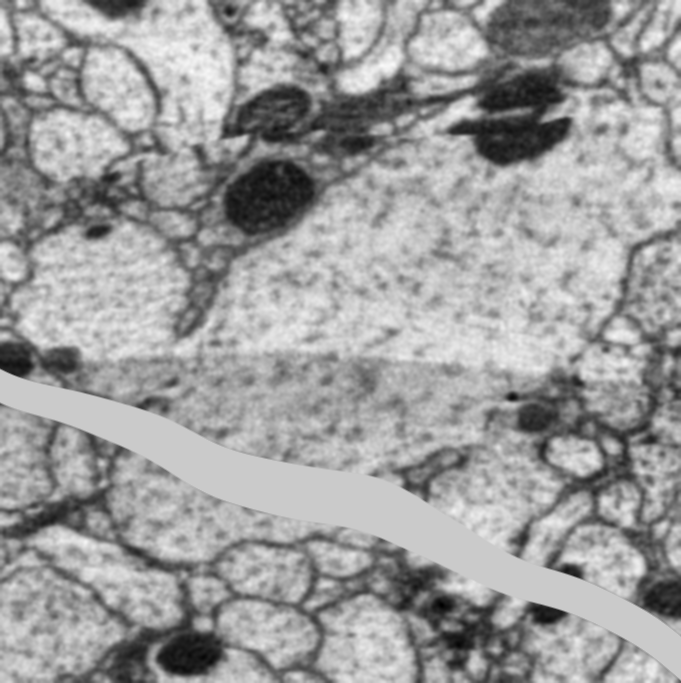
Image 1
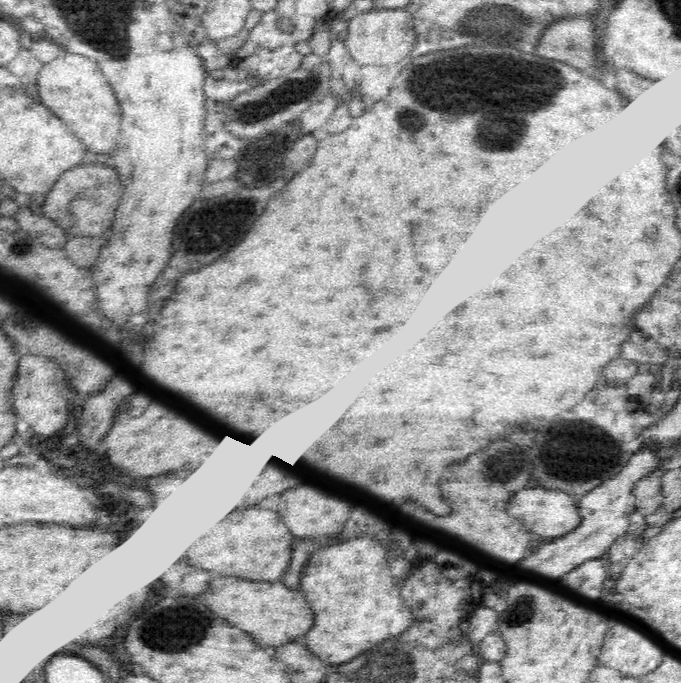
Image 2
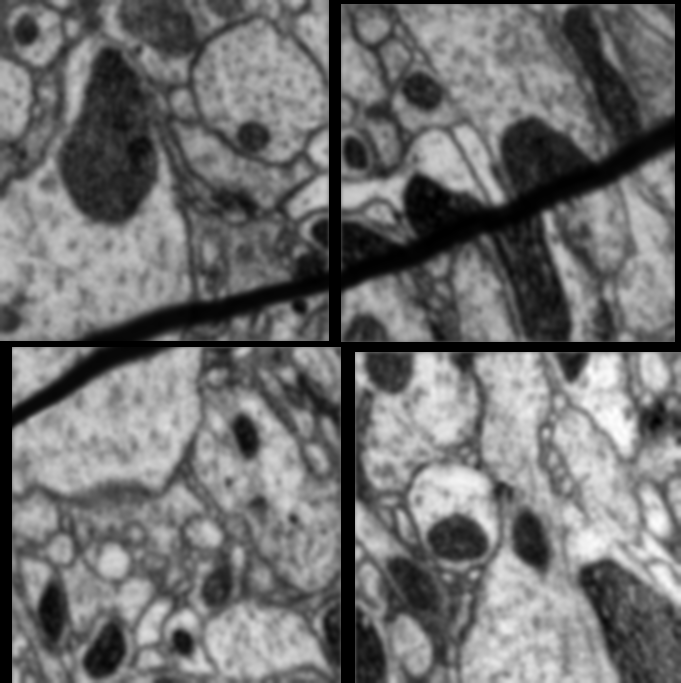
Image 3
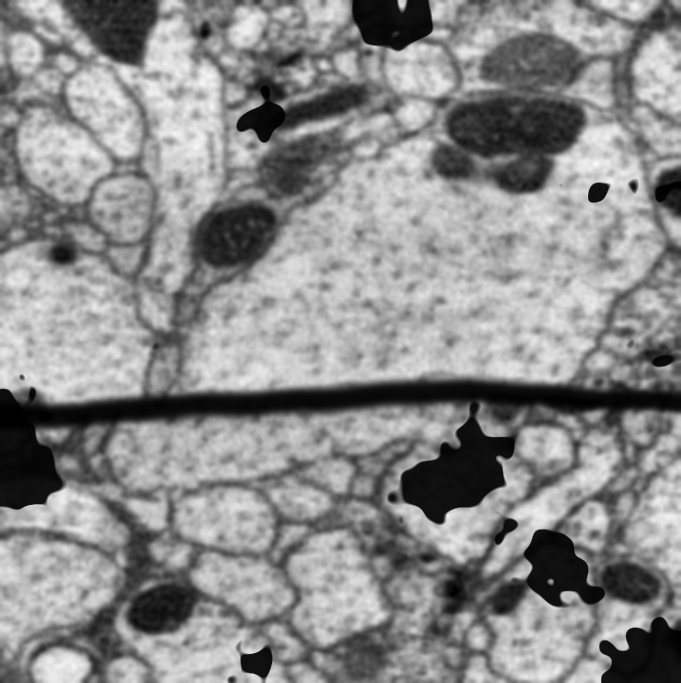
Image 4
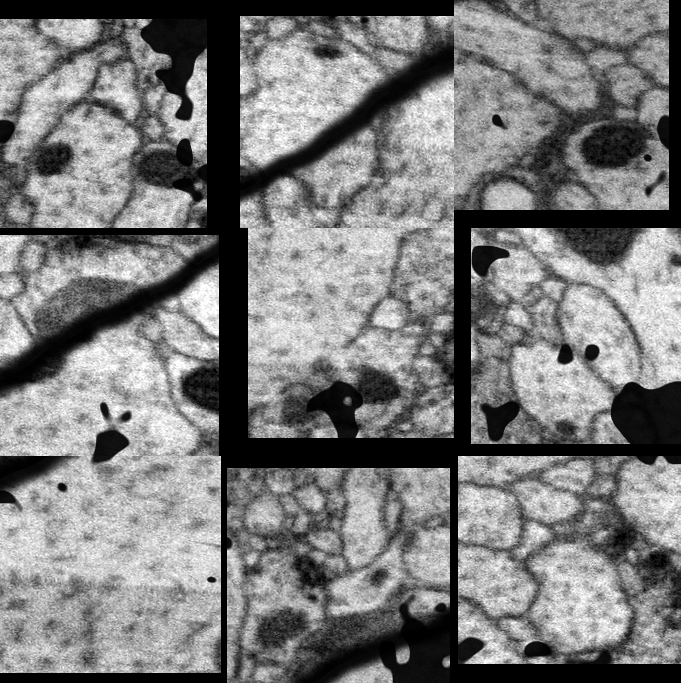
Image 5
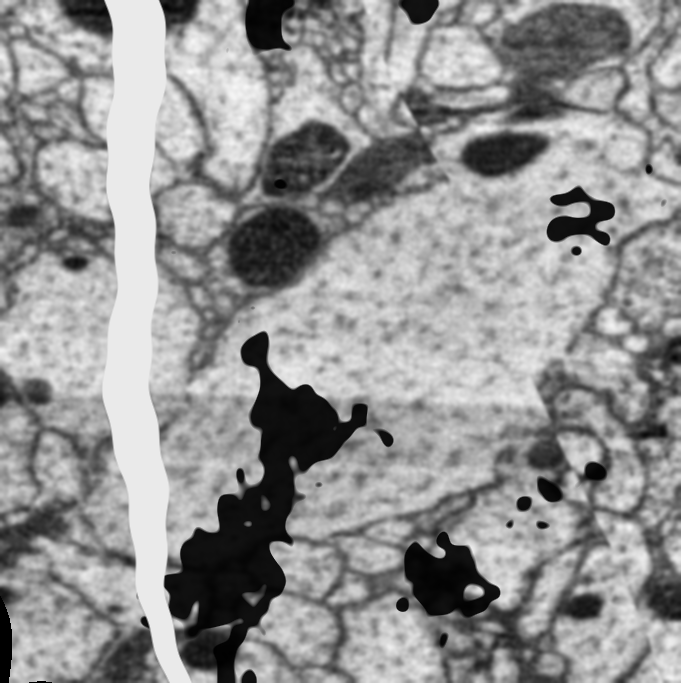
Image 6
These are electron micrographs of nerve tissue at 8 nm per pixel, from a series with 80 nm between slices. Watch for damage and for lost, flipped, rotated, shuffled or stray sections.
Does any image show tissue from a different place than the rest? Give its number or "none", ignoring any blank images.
3

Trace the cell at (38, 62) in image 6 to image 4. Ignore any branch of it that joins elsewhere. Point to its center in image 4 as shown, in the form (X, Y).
(26, 53)

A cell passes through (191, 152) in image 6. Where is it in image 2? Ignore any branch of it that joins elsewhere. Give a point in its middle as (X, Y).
(73, 86)

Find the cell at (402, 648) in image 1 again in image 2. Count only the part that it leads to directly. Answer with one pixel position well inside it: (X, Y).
(356, 602)

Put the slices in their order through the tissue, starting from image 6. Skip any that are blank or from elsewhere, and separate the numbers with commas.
6, 1, 5, 4, 2

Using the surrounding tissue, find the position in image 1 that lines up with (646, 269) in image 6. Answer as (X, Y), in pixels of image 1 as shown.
(656, 278)

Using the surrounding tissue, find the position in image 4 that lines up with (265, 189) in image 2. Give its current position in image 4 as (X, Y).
(280, 198)

